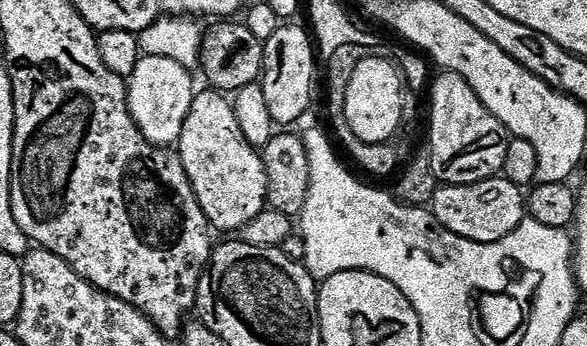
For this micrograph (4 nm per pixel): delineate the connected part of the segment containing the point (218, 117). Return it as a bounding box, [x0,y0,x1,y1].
[177,89,268,233]

